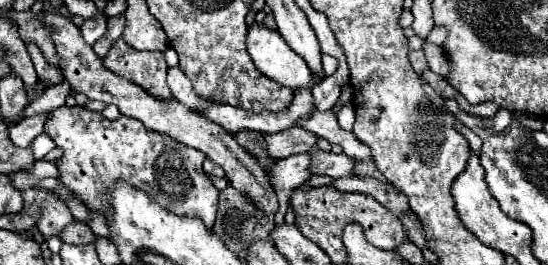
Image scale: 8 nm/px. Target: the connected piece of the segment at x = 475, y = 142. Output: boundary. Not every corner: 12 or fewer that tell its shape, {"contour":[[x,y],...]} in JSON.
{"contour":[[460,125],[460,133],[468,139],[472,153],[480,153],[482,139]]}

